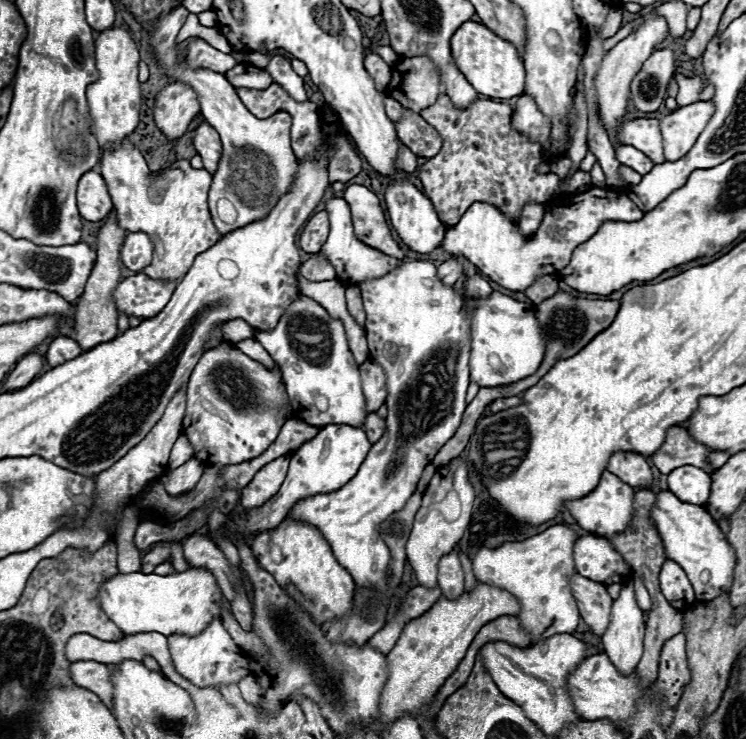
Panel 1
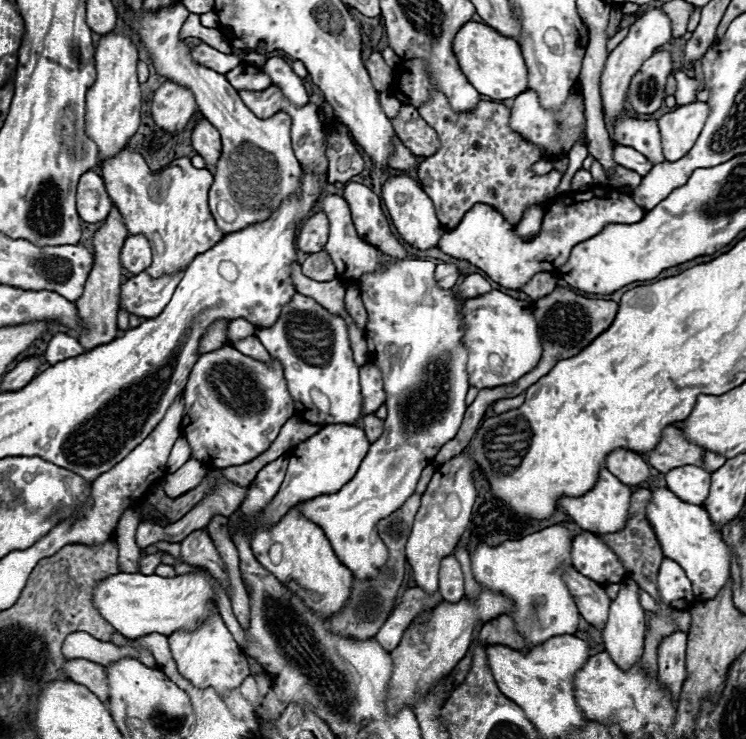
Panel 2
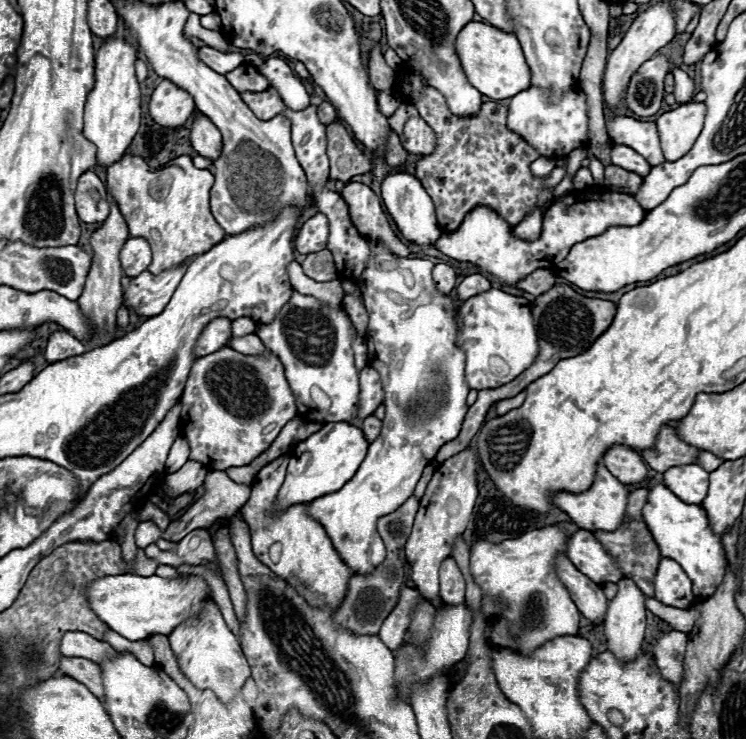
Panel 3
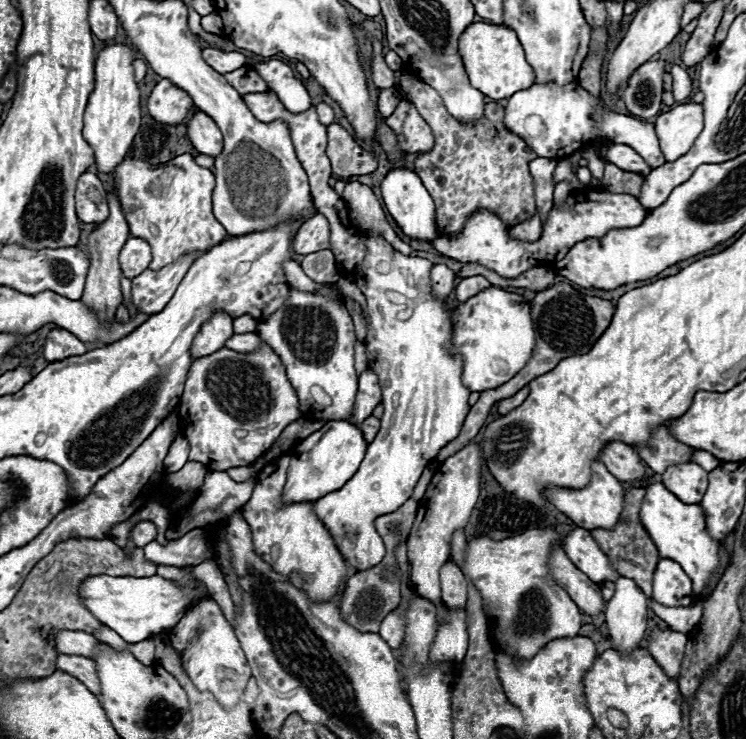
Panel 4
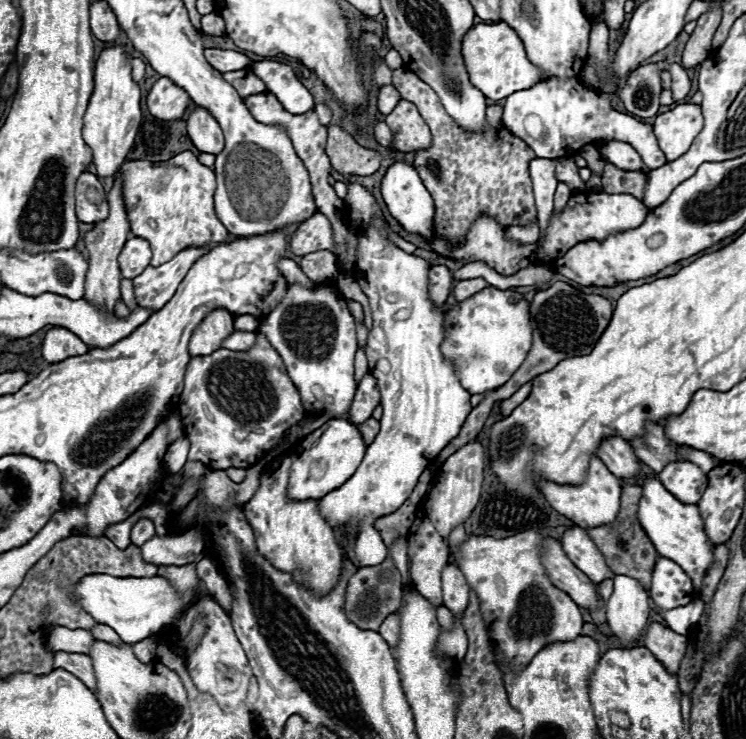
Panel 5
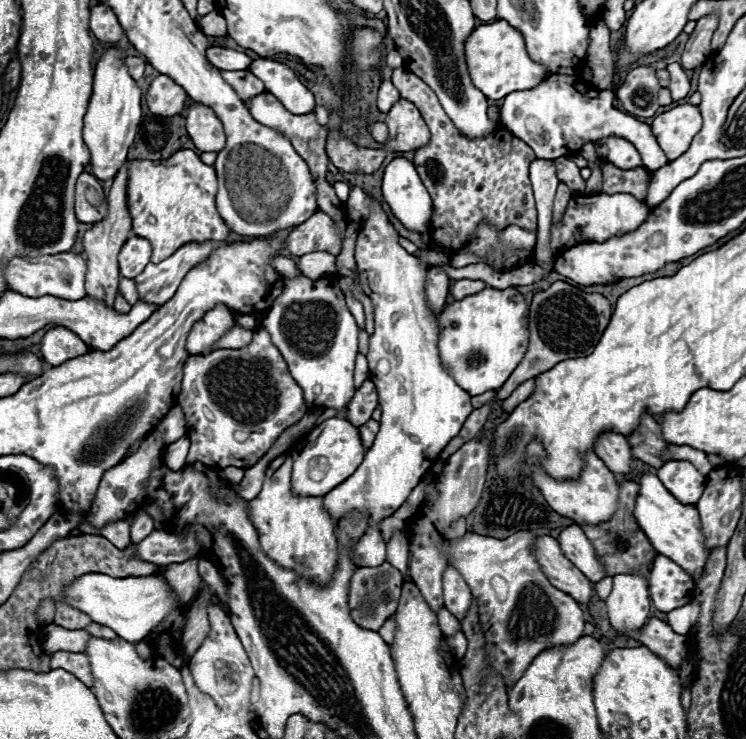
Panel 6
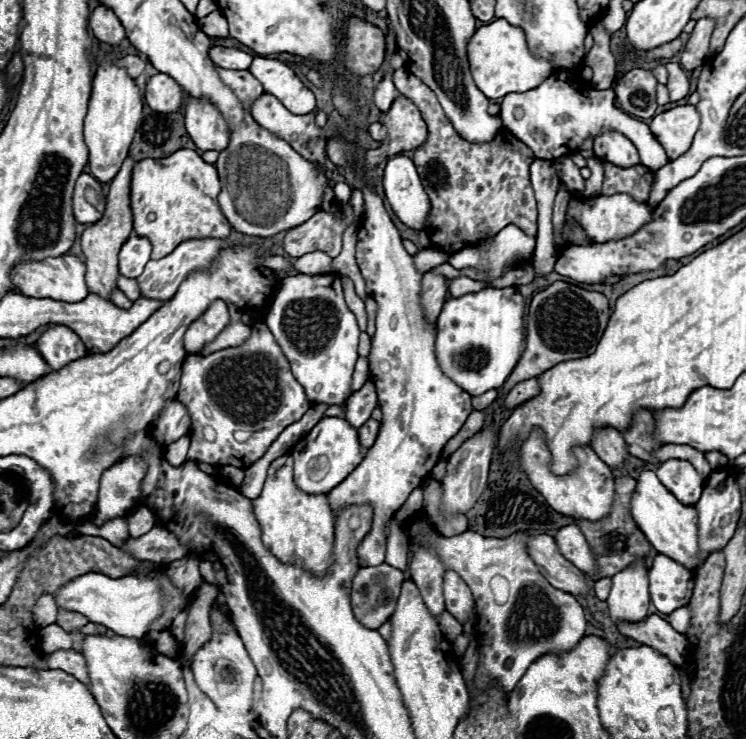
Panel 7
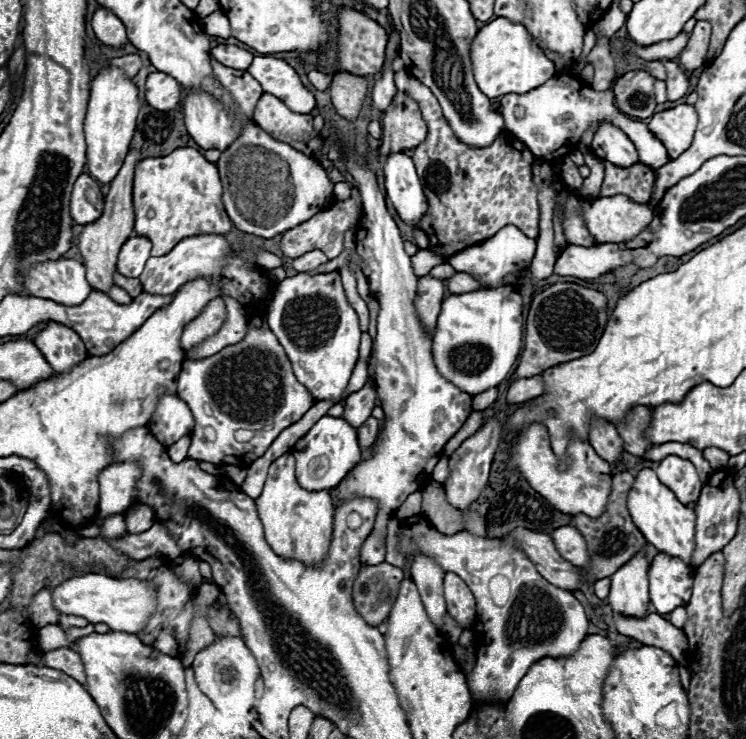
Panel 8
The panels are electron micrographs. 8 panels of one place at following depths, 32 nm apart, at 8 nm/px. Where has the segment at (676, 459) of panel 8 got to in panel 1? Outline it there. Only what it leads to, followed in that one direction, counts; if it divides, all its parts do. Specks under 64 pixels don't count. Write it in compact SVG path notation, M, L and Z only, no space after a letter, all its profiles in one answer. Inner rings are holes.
M680 466L668 474L668 490L682 502L704 506L710 496L712 478L708 472L696 466Z

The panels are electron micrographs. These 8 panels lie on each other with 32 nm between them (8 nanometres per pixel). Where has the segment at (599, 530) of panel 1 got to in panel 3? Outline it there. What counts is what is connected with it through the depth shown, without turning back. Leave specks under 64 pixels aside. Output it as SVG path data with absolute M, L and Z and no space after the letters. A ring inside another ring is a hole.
M604 464L596 466L596 474L594 474L594 482L588 490L578 492L578 494L570 494L570 492L556 492L552 496L554 506L558 506L562 512L566 512L572 522L578 528L584 530L606 530L612 532L622 524L624 518L624 510L626 510L626 498L628 498L628 486L622 484L620 480L616 480L606 468Z

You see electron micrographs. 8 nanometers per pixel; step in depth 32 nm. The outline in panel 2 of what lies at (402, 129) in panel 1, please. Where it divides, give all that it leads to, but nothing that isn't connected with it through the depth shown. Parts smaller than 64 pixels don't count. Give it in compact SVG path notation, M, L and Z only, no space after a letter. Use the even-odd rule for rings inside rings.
M402 106L398 116L392 118L390 122L402 144L414 156L432 156L440 146L436 132L420 118L418 110L412 106Z

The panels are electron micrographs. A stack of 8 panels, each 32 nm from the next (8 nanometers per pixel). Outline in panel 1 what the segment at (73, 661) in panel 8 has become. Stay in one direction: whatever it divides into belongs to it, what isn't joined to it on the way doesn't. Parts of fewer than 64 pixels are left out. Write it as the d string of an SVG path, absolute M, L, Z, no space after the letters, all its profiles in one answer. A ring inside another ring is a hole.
M78 660L78 662L70 662L68 672L76 684L98 694L98 698L108 708L112 706L112 682L110 682L108 666L92 660Z

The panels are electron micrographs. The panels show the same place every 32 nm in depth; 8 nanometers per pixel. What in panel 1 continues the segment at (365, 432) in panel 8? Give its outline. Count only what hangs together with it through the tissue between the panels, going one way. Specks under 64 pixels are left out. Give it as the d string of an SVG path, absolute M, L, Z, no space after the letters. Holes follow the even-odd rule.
M372 412L372 414L366 416L362 428L368 434L368 440L370 442L376 442L384 434L384 420L380 416L376 416L376 412Z

